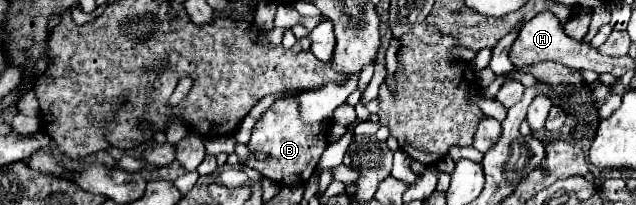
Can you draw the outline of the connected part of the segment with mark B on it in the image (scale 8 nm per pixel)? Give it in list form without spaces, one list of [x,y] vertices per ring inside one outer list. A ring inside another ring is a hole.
[[[289,97],[289,99],[279,99],[275,101],[255,123],[251,141],[249,141],[249,167],[257,169],[261,175],[269,177],[271,181],[279,185],[305,185],[309,177],[315,171],[315,165],[319,163],[319,157],[329,145],[329,129],[333,121],[323,119],[317,123],[303,123],[301,113],[299,113],[299,101]],[[253,151],[261,151],[267,155],[265,161],[257,161],[253,157]]]

